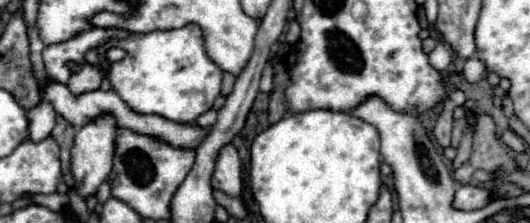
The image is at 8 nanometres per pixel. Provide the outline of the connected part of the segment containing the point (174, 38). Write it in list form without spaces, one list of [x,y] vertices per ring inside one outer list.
[[[195,24],[179,30],[157,30],[145,36],[111,40],[99,46],[99,54],[103,56],[109,46],[127,50],[127,56],[121,62],[109,66],[109,82],[115,86],[119,96],[139,114],[159,114],[167,120],[189,124],[199,114],[211,110],[213,100],[219,96],[223,72],[205,54],[201,30]]]

